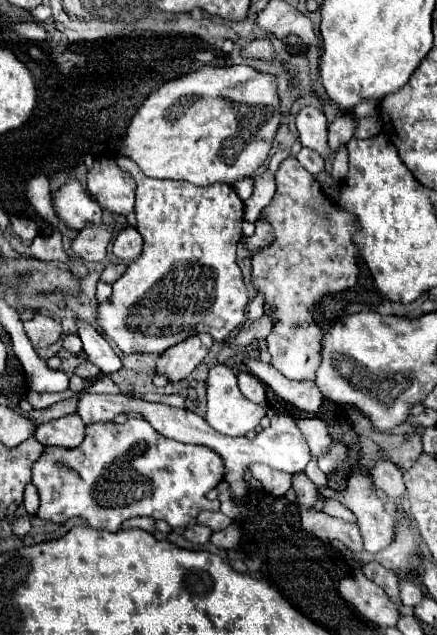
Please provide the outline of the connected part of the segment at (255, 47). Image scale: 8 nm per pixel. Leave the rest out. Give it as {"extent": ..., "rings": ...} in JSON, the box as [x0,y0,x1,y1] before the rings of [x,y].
{"extent":[241,40,276,59],"rings":[[[266,40],[250,42],[245,46],[241,54],[245,58],[276,59],[276,53],[271,43]]]}

